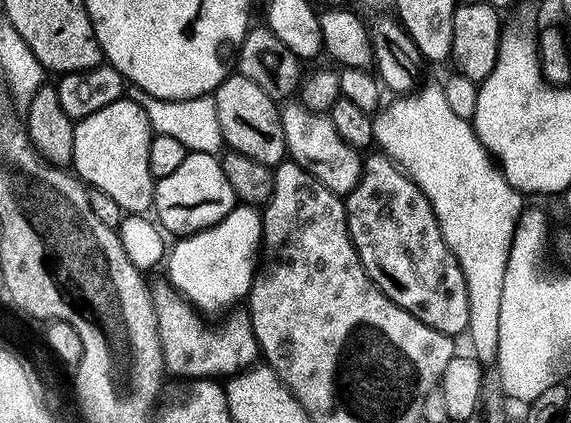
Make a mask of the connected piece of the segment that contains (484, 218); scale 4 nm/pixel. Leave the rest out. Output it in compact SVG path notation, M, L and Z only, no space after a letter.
M439 83L428 84L417 87L415 90L407 93L397 95L392 98L392 101L385 103L383 107L375 113L374 116L374 141L378 145L379 151L383 152L385 156L392 159L408 177L414 181L422 190L422 194L426 194L426 198L430 202L430 206L434 210L434 214L438 218L439 229L442 230L443 240L446 242L451 253L454 254L462 268L463 277L466 278L467 284L467 300L470 302L470 318L468 319L467 335L472 344L472 354L476 357L483 367L488 370L499 363L500 355L500 320L501 320L501 295L503 291L504 272L506 271L506 264L511 249L511 242L515 232L515 226L519 220L519 216L526 205L523 193L517 191L516 188L510 186L504 173L499 169L496 162L489 155L488 151L481 144L476 132L472 128L472 123L469 120L459 118L458 114L453 112L451 107L447 105L446 96L443 87Z

